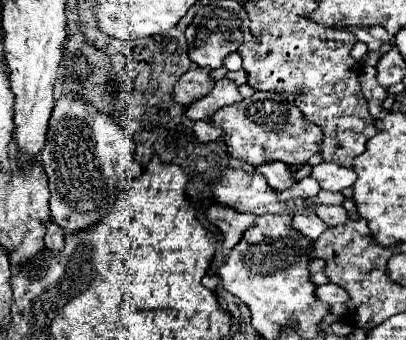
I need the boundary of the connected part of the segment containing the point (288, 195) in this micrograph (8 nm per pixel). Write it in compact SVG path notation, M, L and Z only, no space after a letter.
M304 178L304 180L300 180L298 184L294 184L292 188L284 190L284 192L276 190L276 194L278 194L278 200L292 200L292 198L298 198L298 196L304 196L304 198L314 196L318 190L320 190L320 186L314 180Z

